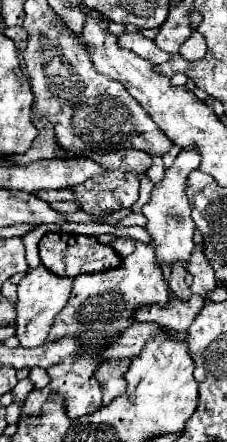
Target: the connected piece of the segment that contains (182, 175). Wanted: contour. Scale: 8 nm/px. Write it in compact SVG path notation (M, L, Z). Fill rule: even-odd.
M184 149L178 153L178 157L174 159L174 163L166 169L164 179L154 187L152 191L152 199L142 207L144 217L148 219L146 231L152 235L154 243L152 247L156 249L156 259L158 263L176 263L176 261L184 261L188 263L190 253L192 253L192 233L196 229L192 217L190 217L190 203L186 197L186 179L188 173L194 171L200 165L200 153L198 149Z

